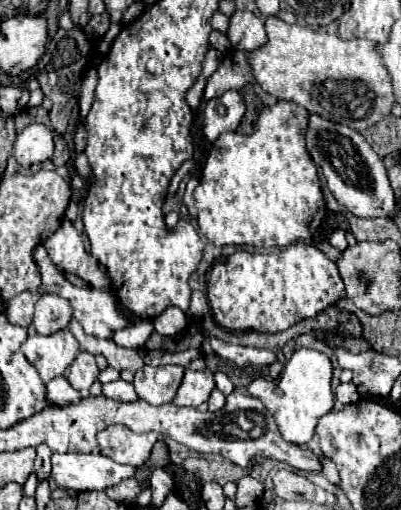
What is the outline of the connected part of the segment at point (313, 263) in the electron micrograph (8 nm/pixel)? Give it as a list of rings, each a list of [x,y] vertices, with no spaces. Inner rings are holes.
[[[295,241],[283,248],[237,246],[238,250],[209,271],[207,299],[215,321],[229,331],[253,329],[257,333],[281,333],[301,319],[315,317],[345,297],[345,285],[335,263],[312,243]]]

